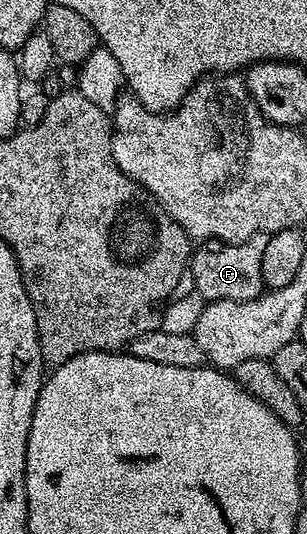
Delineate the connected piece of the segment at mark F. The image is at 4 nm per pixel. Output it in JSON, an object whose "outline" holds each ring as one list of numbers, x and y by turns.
{"outline":[[256,232,249,240,228,244,224,240,206,240,195,245,190,256,190,280,201,301,253,300,265,291,262,278,262,253,268,245,269,233]]}

